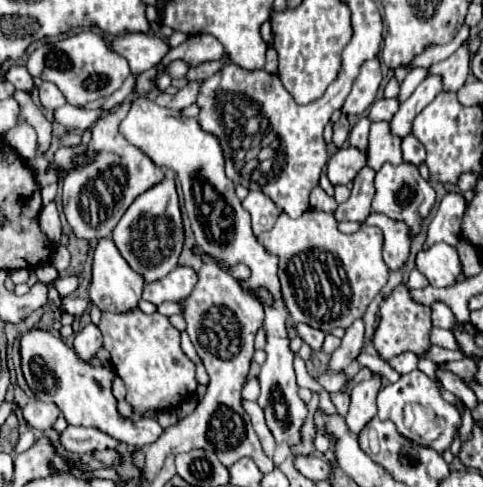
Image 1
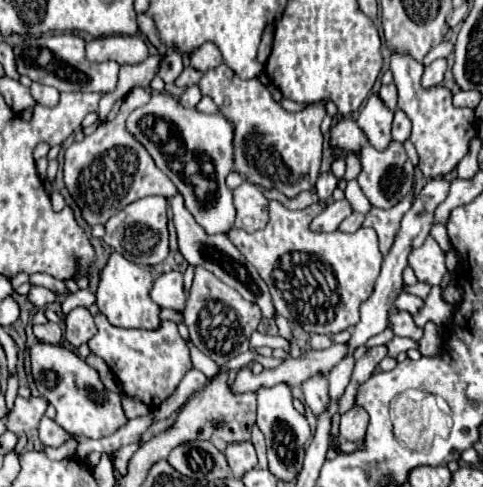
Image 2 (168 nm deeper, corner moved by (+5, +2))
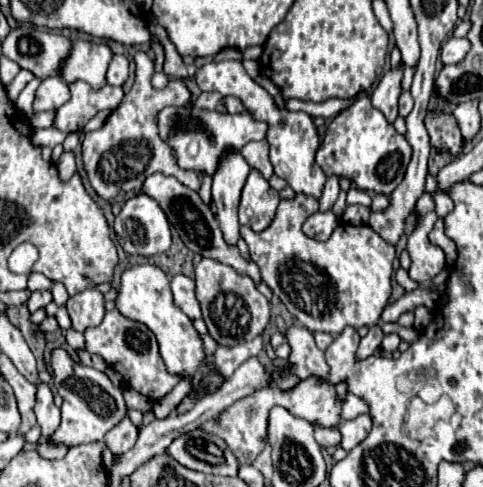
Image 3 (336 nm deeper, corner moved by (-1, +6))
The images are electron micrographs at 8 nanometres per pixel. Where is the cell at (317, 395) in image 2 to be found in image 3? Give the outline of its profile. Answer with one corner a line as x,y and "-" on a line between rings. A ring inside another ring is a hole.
290,326
286,328
286,340
290,344
290,356
288,364
292,366
292,372
304,380
308,376
318,376
322,380
328,378
328,364
324,360
324,352
316,346
314,336
304,326

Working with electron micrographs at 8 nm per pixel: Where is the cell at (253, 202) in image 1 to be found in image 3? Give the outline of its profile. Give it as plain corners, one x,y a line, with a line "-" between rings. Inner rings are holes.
250,170
238,208
240,224
250,226
254,232
262,232
274,220
278,202
280,196
268,180
258,170

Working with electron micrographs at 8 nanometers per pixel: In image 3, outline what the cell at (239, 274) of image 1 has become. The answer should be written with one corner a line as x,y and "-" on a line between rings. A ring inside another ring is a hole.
156,172
156,174
152,174
152,176
148,176
148,178
144,180
140,194
146,194
146,196
150,196
152,200
156,200
156,202
160,204
160,208
162,208
162,212
166,214
168,222
172,222
172,226
176,228
176,232
178,232
178,236
182,238
182,242
184,242
194,254
200,254
200,256
204,256
204,258
214,258
214,260
218,260
218,262
222,262
222,264
228,264
228,266
232,266
234,270
238,270
238,272
242,272
242,274
248,274
254,282
260,282
260,280
262,280
258,266
256,266
252,260
244,260
244,258
240,256
240,252
238,252
236,246
228,246
228,244
224,242
216,218
212,216
210,208
202,202
202,198
198,196
198,192
194,192
194,190
190,190
188,186
180,184
174,176
164,176
164,174

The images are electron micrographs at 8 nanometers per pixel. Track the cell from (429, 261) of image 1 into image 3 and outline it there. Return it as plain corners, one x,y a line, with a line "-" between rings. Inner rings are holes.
428,212
424,214
414,232
410,234
408,238
408,252
410,252
410,258
412,258
412,264
410,264
410,270
408,270
408,276
418,282
420,286
426,286
432,282
432,278
442,272
442,268
446,266
446,260
444,260
444,252
430,244
428,240
428,234
430,230
434,228
434,222
438,220
436,212

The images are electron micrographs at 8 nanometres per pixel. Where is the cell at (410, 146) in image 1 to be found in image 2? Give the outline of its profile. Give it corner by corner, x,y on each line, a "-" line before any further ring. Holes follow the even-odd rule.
396,110
394,124
392,124
392,138
400,144
404,144
410,138
410,120
402,110

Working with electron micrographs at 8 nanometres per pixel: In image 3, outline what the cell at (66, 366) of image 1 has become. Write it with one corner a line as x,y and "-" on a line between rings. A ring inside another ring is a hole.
56,348
52,352
52,370
54,370
54,384
58,388
58,394
64,398
62,424
58,426
58,430
50,438
42,436
38,440
38,444
50,442
50,444
56,444
56,446
64,444
64,446
72,448
72,446
92,444
92,442
104,440
106,432
124,418
126,404
124,404
124,398
122,398
122,390
116,388
104,372
78,364
62,348

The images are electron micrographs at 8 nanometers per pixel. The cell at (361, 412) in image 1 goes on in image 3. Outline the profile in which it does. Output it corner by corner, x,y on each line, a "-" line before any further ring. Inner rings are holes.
368,414
364,416
358,416
356,420
352,422
342,422
340,424
340,434
342,434
342,442
340,442
340,448
344,448
346,452
352,450
354,446
358,446
370,432
372,428
372,420

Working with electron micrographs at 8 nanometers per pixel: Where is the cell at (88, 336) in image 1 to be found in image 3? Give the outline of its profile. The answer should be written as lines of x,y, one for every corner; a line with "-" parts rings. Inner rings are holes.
88,284
82,292
70,296
66,310
72,318
72,328
84,332
90,326
98,326
106,314
104,310
104,294
96,284

